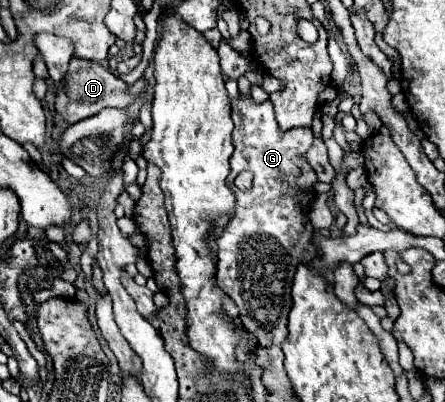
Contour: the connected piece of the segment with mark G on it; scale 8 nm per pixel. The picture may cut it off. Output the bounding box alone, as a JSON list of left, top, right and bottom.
[217,97,317,347]

